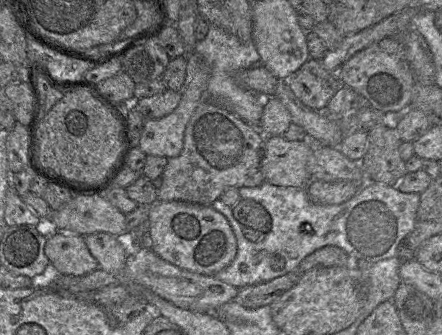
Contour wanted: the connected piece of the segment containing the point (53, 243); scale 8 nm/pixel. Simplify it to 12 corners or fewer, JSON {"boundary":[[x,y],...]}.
{"boundary":[[48,230],[53,272],[83,276],[99,268],[84,237]]}

